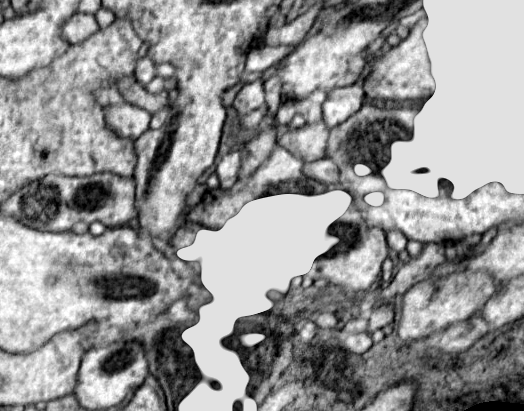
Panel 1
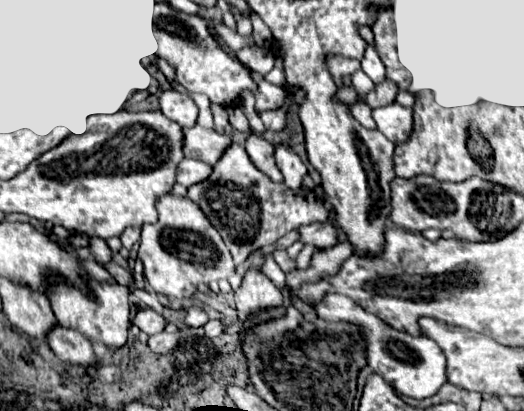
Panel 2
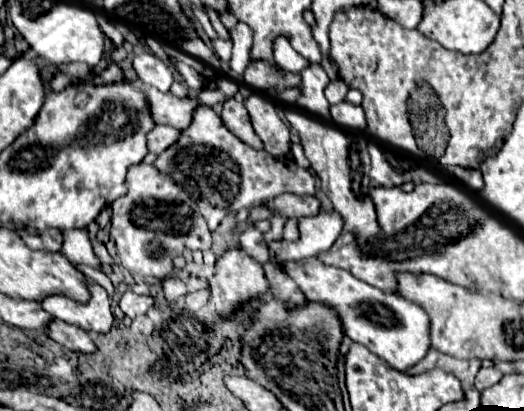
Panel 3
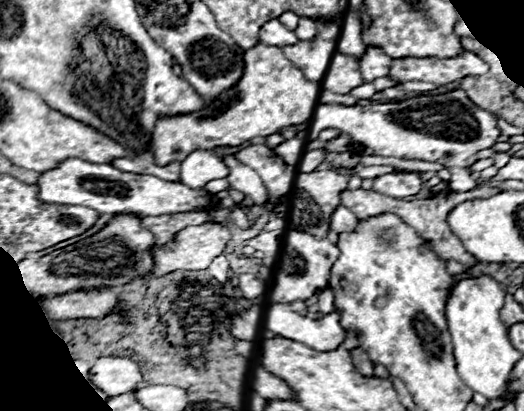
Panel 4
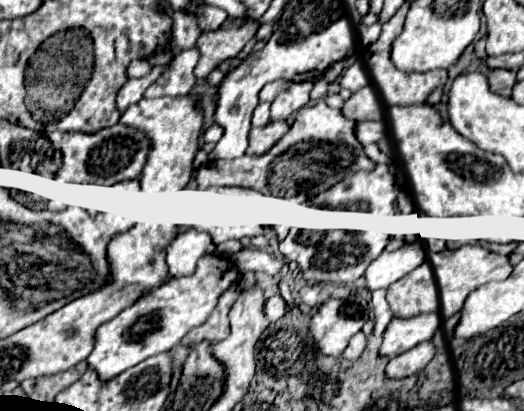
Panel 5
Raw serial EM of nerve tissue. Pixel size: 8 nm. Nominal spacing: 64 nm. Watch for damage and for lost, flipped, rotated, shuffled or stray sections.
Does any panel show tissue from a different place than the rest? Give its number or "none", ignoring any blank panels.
none

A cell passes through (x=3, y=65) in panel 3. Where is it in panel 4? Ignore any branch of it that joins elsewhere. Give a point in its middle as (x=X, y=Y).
(x=513, y=312)

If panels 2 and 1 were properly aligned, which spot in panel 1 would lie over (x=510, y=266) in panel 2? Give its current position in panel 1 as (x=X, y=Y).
(x=24, y=257)

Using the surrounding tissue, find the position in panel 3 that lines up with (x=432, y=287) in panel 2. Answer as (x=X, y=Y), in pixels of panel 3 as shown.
(x=414, y=240)

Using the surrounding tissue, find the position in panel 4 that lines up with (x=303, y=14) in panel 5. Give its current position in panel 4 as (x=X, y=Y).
(x=412, y=110)

